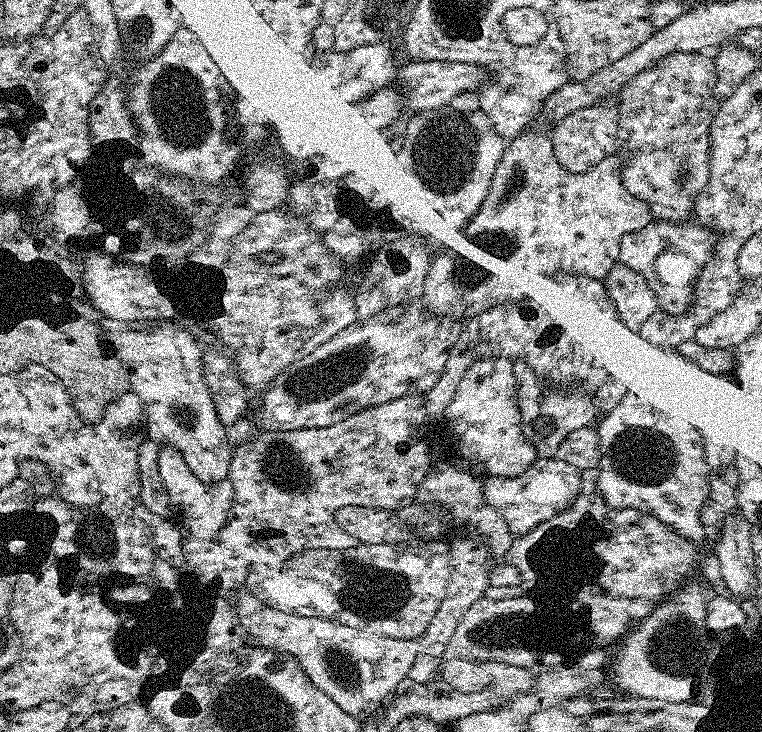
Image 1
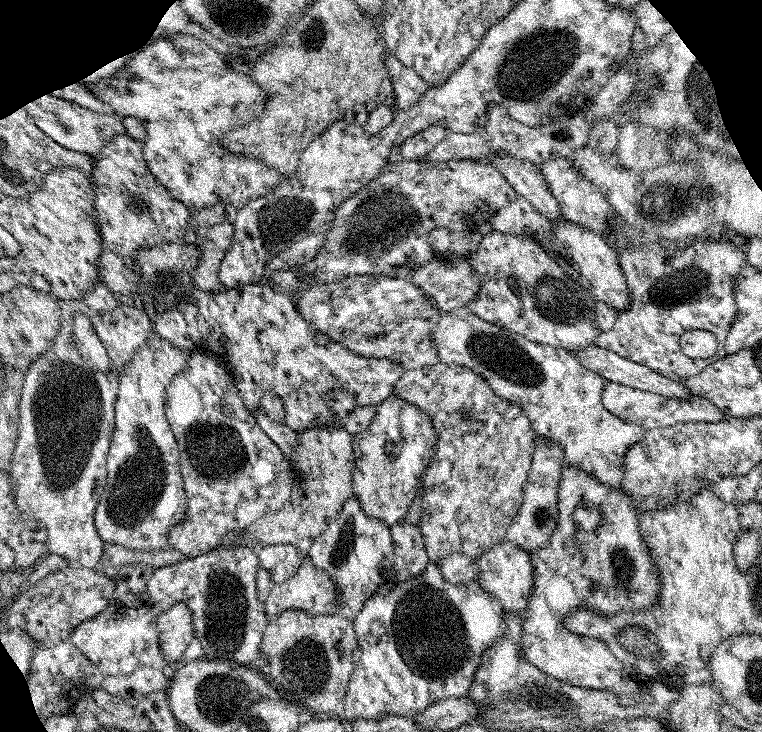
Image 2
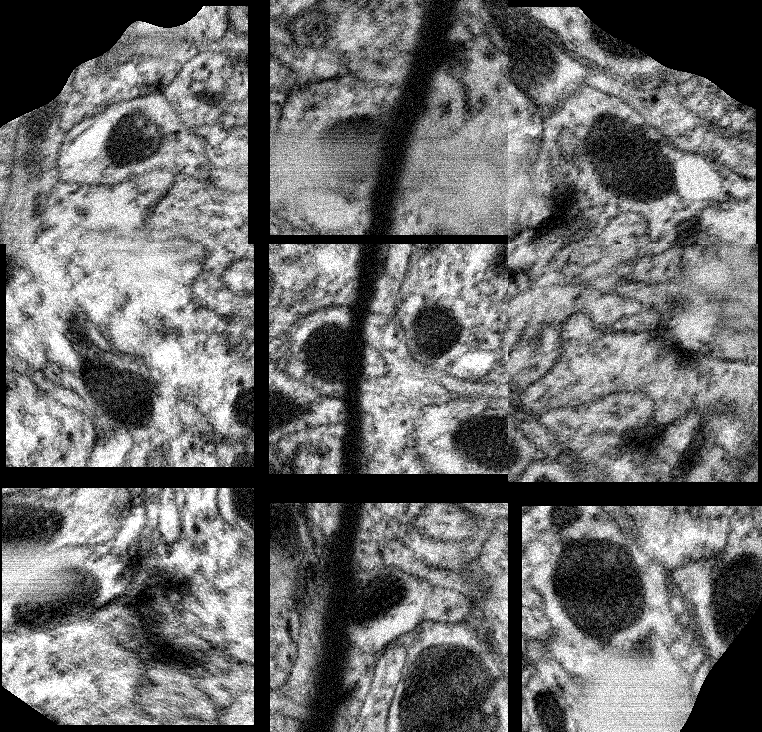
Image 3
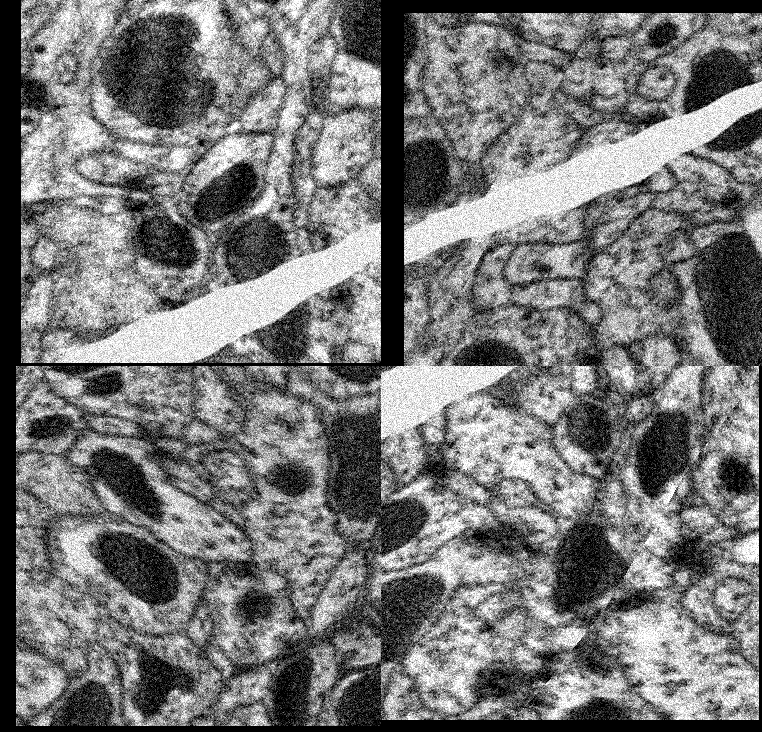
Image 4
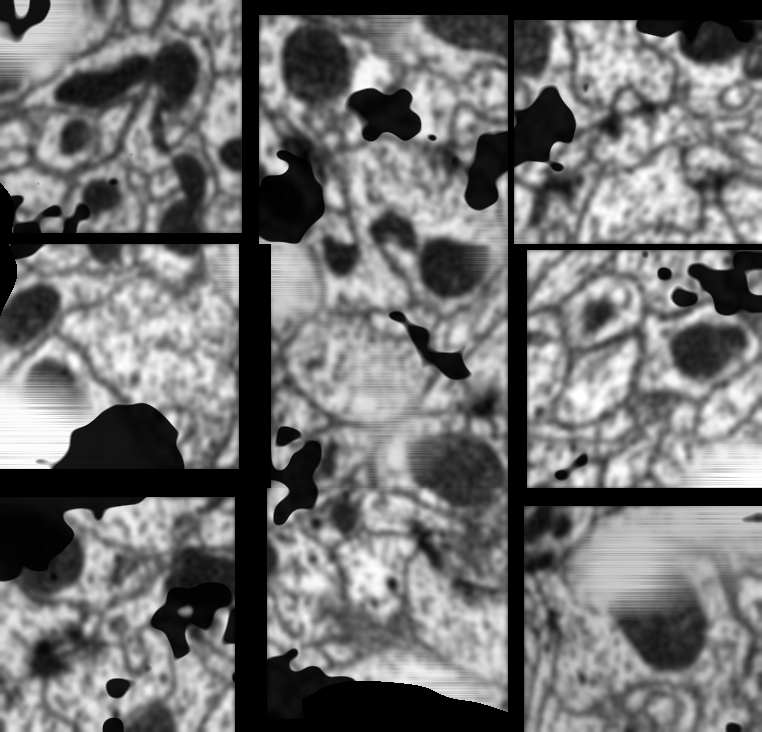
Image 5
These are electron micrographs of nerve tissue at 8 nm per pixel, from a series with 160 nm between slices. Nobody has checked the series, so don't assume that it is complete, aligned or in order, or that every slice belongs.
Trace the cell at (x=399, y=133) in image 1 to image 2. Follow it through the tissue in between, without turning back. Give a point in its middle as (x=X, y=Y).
(x=520, y=217)

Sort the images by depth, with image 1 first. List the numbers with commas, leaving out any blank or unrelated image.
1, 2, 5, 4, 3

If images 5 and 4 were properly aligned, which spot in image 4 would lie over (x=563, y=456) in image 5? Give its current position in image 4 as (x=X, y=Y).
(x=292, y=158)

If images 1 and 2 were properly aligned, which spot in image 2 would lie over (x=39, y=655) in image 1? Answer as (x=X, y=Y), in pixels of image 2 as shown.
(x=41, y=212)

